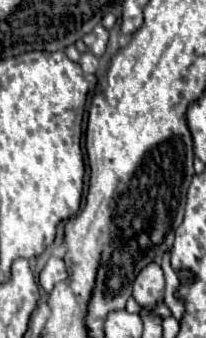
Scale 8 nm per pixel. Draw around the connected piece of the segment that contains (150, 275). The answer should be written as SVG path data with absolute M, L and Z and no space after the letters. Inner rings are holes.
M152 262L142 268L138 278L134 280L134 298L140 306L154 306L164 298L164 274L162 268Z

